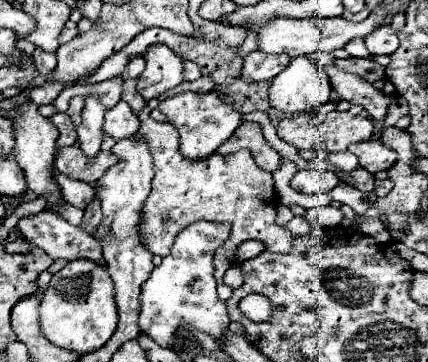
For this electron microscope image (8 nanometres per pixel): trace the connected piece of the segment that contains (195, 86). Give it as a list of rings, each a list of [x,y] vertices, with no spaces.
[[[202,76],[202,78],[194,80],[194,82],[184,82],[184,84],[172,88],[172,90],[160,94],[158,100],[166,100],[166,98],[176,96],[176,94],[182,94],[182,92],[210,92],[212,88],[214,88],[214,82],[210,78],[206,78],[206,76]]]

